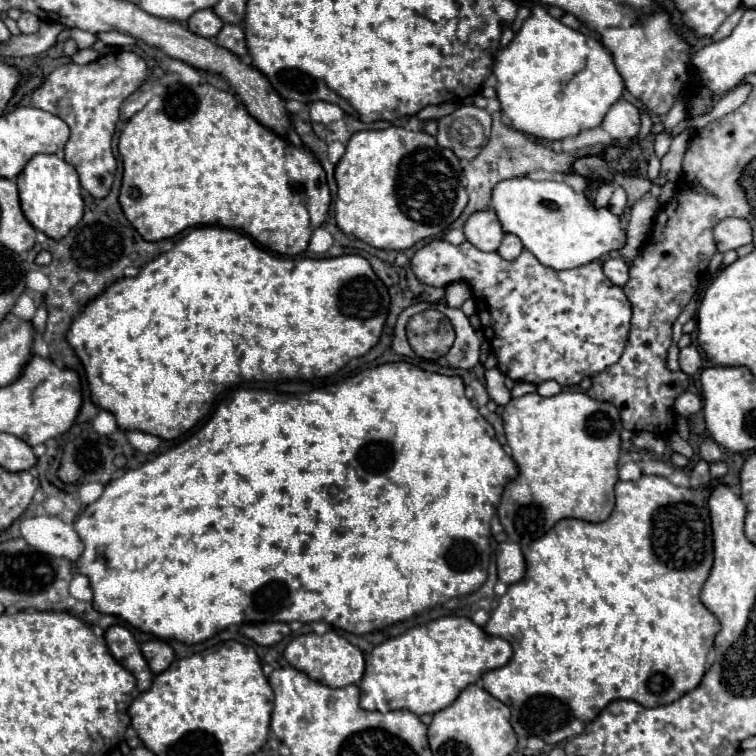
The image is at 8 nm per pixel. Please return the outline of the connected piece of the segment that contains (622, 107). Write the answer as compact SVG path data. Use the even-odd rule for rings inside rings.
M619 100L615 102L601 128L613 138L613 140L631 140L637 136L639 132L639 126L641 126L641 112L635 104L627 102L627 100Z

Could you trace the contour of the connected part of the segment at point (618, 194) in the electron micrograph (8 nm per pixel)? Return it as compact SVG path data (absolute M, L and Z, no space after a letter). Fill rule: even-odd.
M615 190L613 196L611 196L611 200L609 200L609 208L611 208L611 212L615 212L617 216L621 216L623 210L625 210L625 206L627 206L625 190Z

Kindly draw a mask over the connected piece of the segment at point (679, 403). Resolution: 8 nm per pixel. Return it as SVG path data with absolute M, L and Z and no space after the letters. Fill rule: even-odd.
M683 392L677 400L675 400L675 410L681 414L681 416L693 416L697 412L701 412L703 408L703 402L697 394L693 392Z

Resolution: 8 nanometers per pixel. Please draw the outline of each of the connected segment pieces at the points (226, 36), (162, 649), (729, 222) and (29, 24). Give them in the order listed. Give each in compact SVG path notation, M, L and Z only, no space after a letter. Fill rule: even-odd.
M225 24L221 32L217 34L217 44L231 50L237 56L247 56L247 44L245 44L245 32L241 26L235 24Z
M149 640L141 646L141 652L151 668L153 674L159 674L163 670L169 668L169 664L173 662L175 654L173 654L173 648L167 644L167 642L161 642L161 640Z
M725 218L715 226L713 238L719 252L737 250L751 244L751 226L745 218Z
M23 12L21 18L17 20L17 26L19 26L19 30L21 30L23 34L33 34L33 32L37 32L39 24L41 24L41 20L39 20L35 14L31 14L31 12Z

